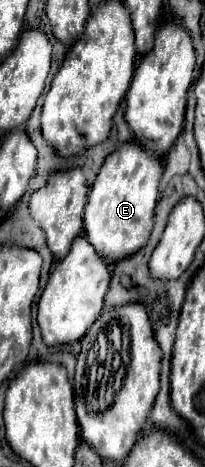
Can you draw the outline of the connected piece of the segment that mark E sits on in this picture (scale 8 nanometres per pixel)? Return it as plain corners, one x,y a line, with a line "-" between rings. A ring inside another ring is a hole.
137,142
121,144
113,154
109,154
91,186
89,202
85,206
83,228
89,244
95,252
109,262
121,260
121,256
131,256
145,244
149,232
153,230
153,214
159,198
159,182
163,174
163,160
151,156

